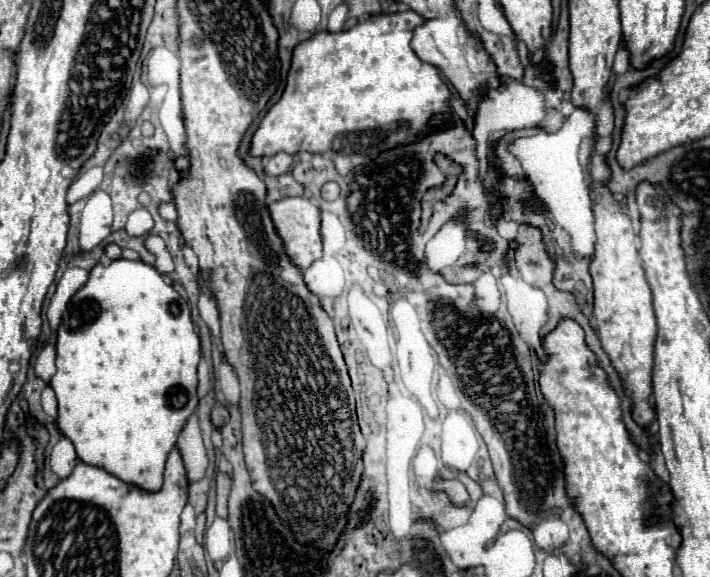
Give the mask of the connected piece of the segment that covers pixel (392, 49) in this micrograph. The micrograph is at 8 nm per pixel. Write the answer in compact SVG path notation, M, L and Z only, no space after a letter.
M405 10L405 12L395 12L395 14L377 14L371 16L367 20L361 20L359 24L355 24L351 30L333 34L333 32L317 32L313 34L313 38L301 42L295 50L293 50L293 62L289 68L289 76L287 76L287 88L281 96L281 100L265 114L265 118L261 120L259 130L255 132L253 140L251 140L251 154L253 156L271 156L277 152L287 152L287 154L295 154L295 152L311 152L311 154L325 154L329 150L329 158L335 162L335 170L341 176L347 176L353 168L367 164L369 160L373 160L375 154L381 154L387 148L397 148L397 146L405 146L405 144L413 144L413 140L423 140L425 136L429 136L431 132L437 130L437 126L431 126L431 120L439 114L445 120L445 126L453 126L451 124L451 88L449 84L443 80L443 74L439 68L423 62L417 58L417 54L411 50L411 38L413 38L413 30L415 26L421 26L425 20L423 16L419 16L415 10Z

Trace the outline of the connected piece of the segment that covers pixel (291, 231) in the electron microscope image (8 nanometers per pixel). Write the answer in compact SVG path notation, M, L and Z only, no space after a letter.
M305 196L281 198L281 200L269 204L269 212L271 212L271 218L275 222L275 228L277 228L279 236L283 238L287 256L291 258L291 262L295 266L299 266L301 270L305 270L317 258L321 258L321 252L323 252L323 242L321 242L321 232L319 232L321 210L319 210L319 206L313 200L309 200Z

